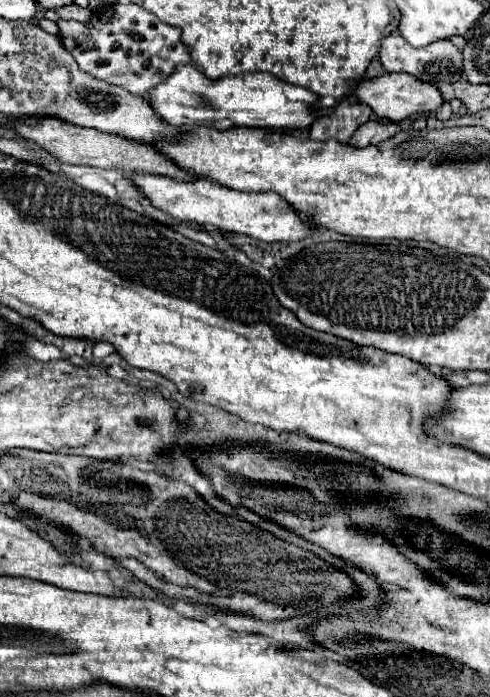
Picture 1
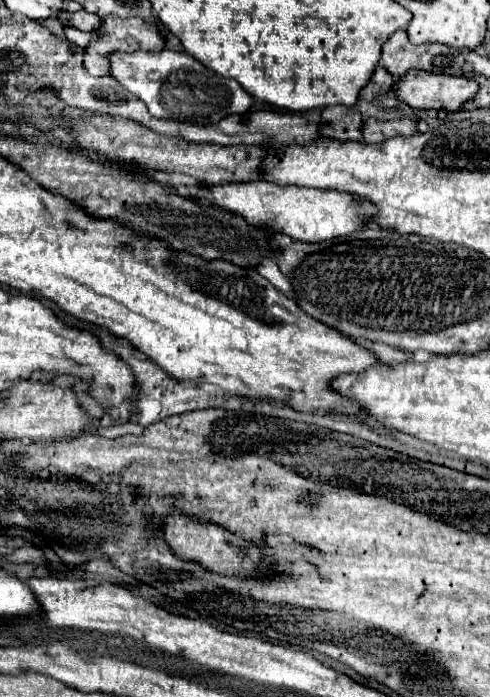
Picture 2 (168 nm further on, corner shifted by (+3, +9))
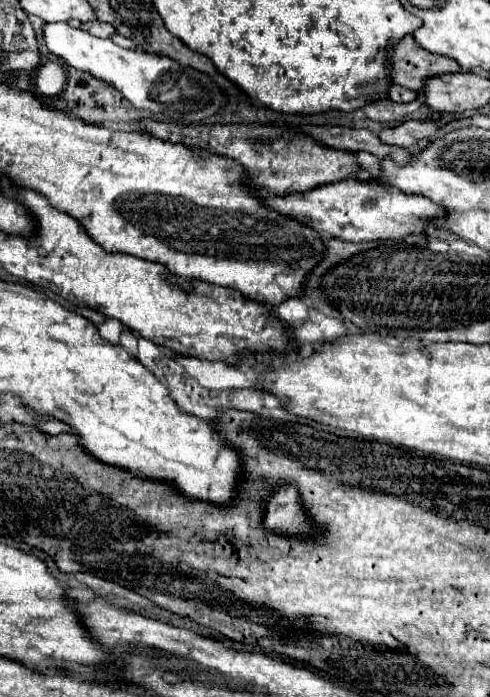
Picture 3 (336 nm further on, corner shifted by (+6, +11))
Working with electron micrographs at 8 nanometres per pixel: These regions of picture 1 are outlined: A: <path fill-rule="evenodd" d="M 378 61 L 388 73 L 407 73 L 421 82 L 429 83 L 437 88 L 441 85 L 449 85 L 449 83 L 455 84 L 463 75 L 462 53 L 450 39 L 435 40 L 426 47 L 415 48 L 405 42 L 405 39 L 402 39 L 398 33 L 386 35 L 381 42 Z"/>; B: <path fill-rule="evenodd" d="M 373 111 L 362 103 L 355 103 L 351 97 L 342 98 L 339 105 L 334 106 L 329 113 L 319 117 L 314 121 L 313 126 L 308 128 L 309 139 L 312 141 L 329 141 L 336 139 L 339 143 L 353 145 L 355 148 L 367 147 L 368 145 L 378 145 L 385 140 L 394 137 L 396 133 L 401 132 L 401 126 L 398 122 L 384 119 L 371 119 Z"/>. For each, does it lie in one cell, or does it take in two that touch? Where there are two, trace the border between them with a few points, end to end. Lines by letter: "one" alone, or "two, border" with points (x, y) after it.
A: one
B: two, border (370, 117), (350, 135), (348, 143)

